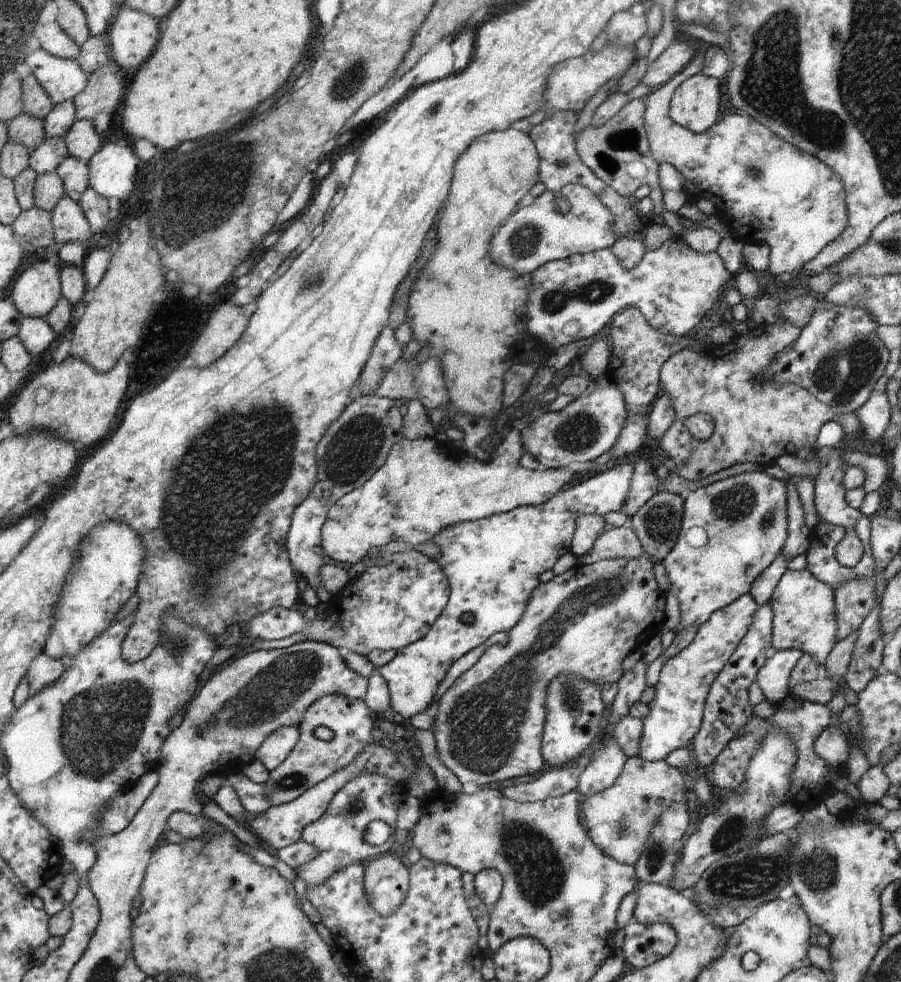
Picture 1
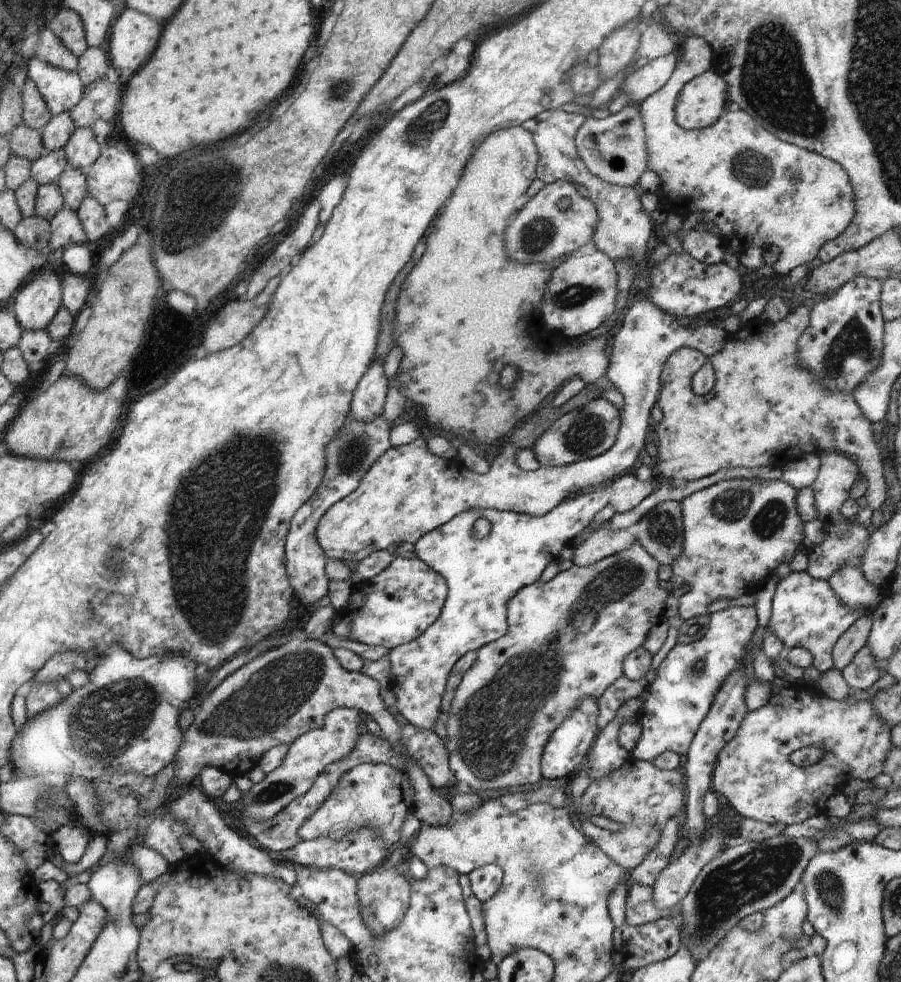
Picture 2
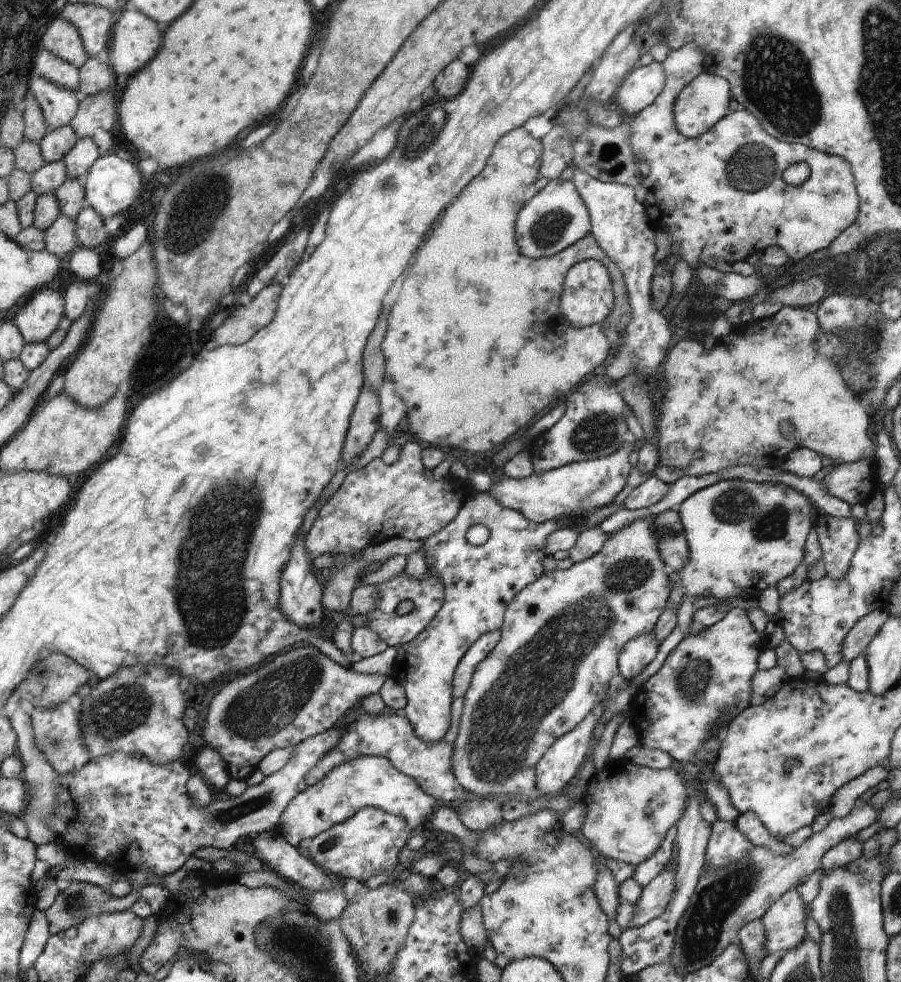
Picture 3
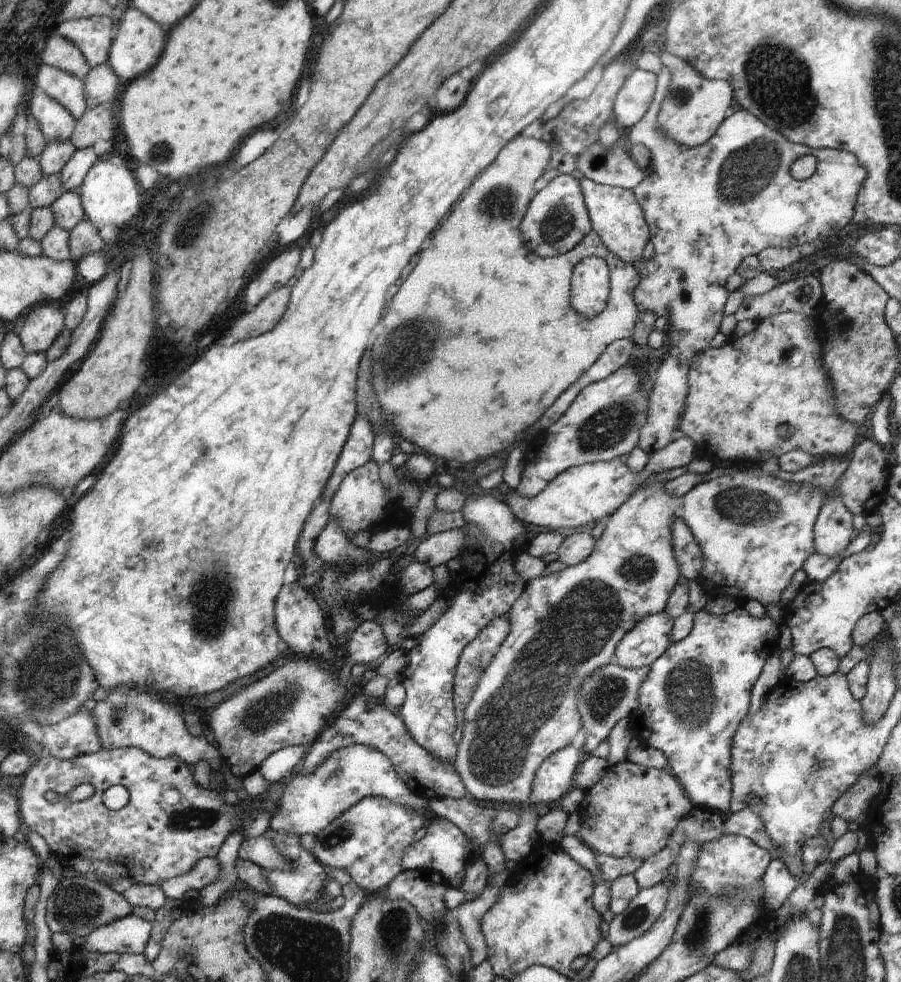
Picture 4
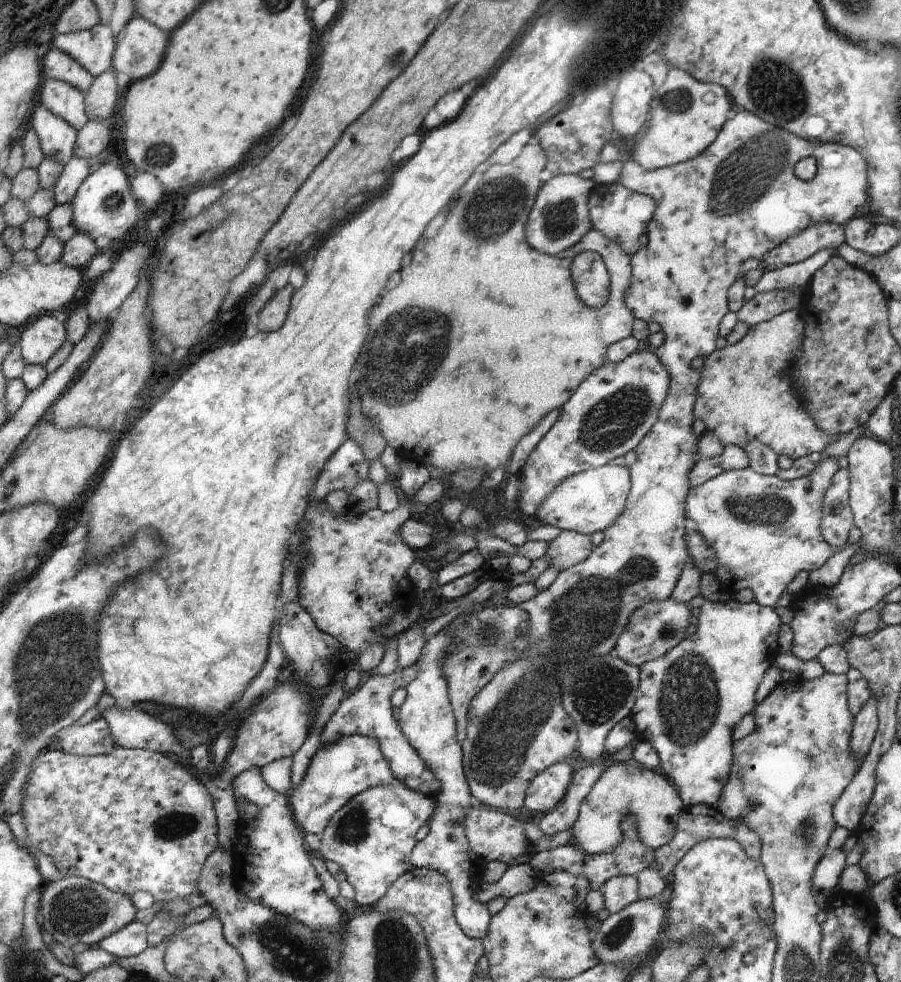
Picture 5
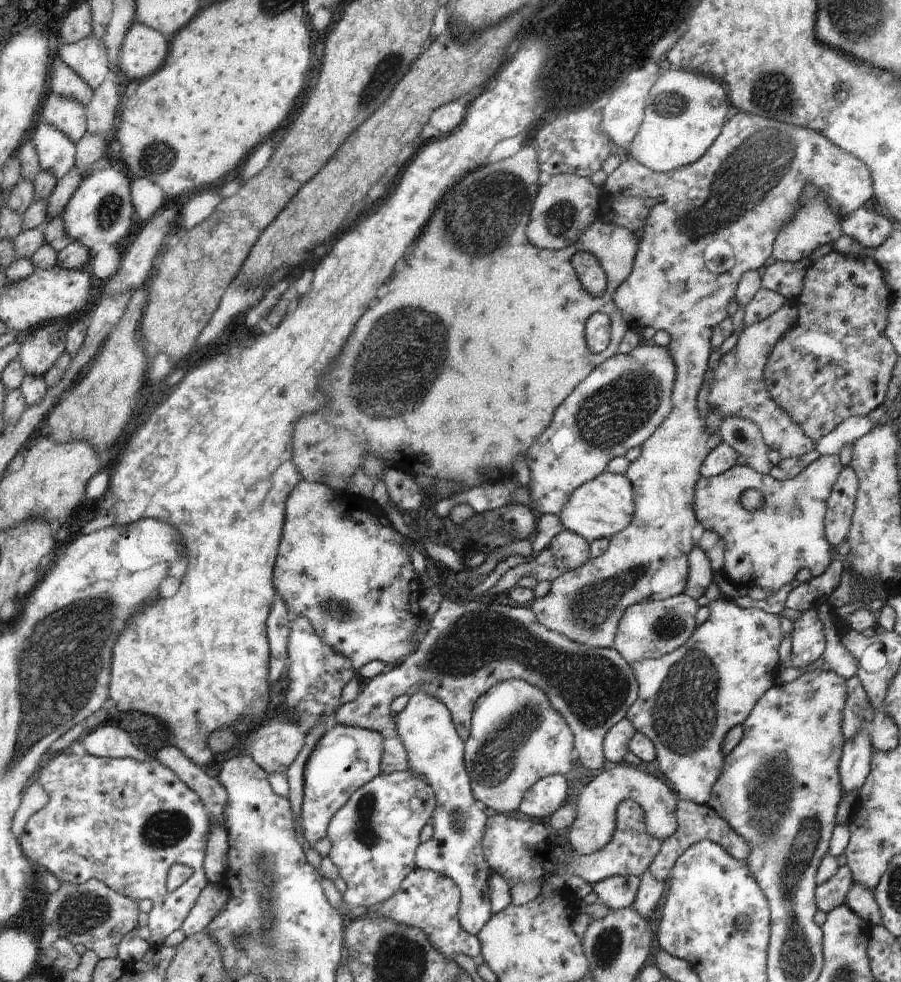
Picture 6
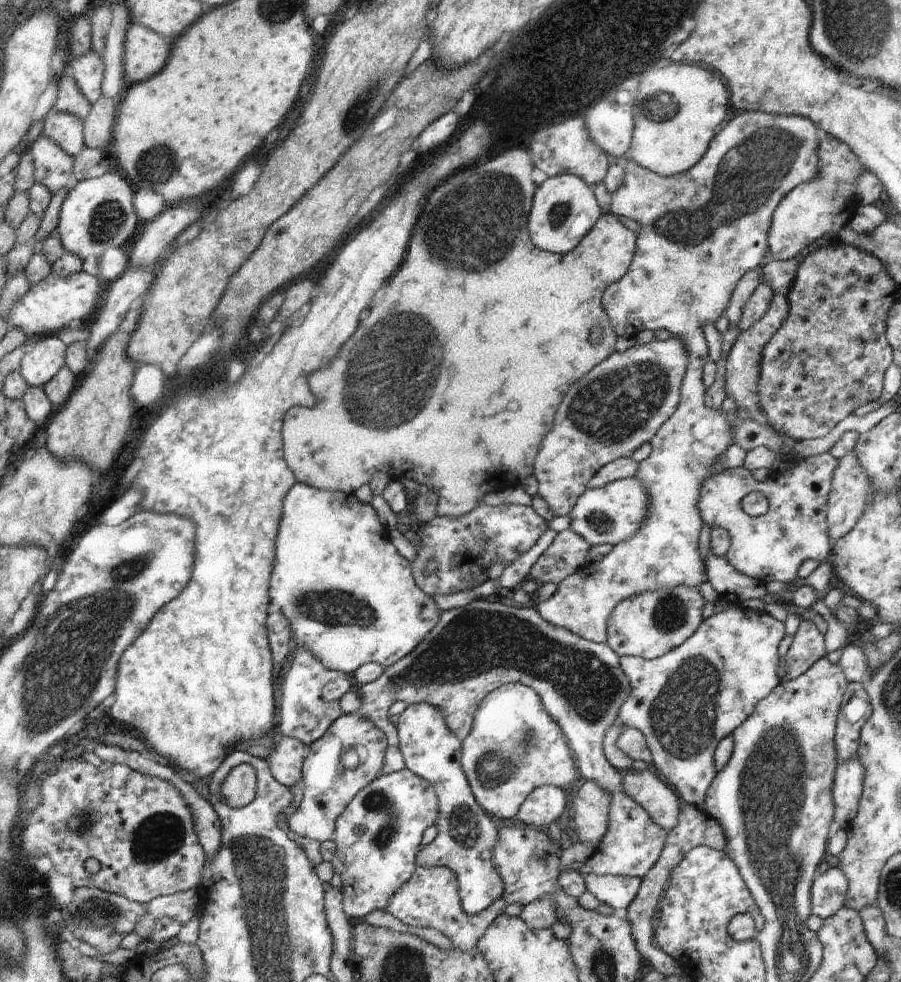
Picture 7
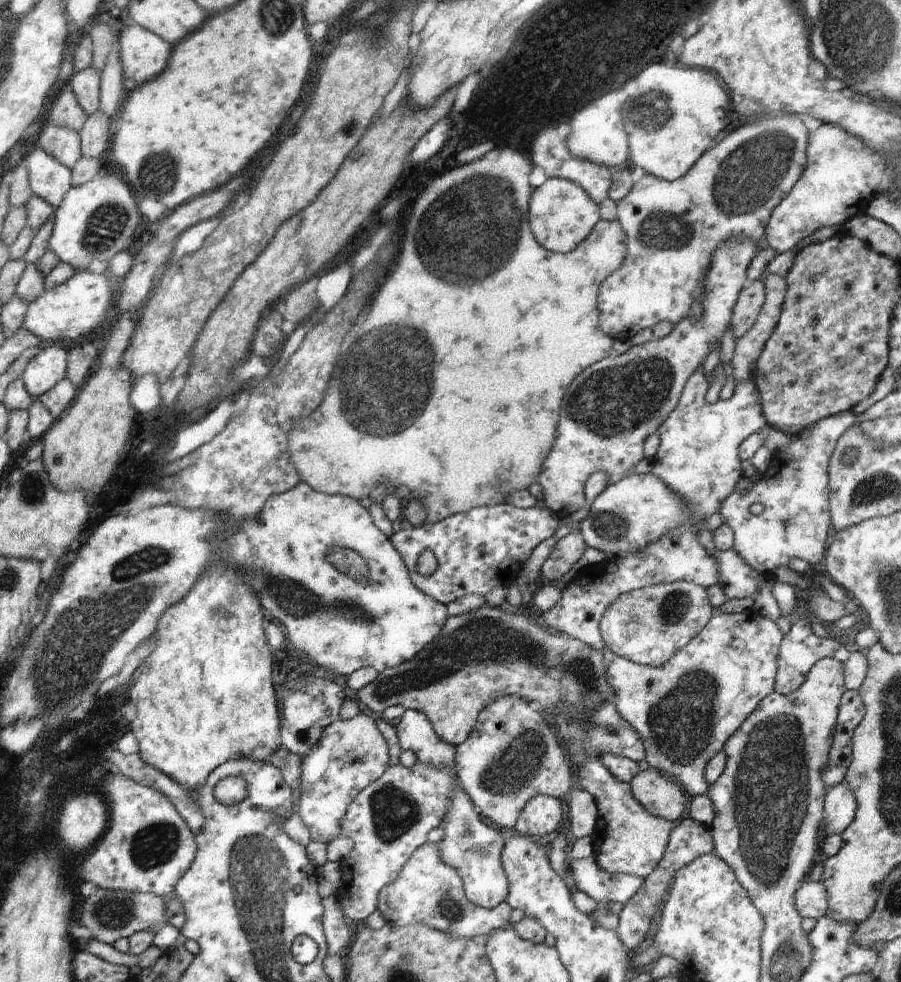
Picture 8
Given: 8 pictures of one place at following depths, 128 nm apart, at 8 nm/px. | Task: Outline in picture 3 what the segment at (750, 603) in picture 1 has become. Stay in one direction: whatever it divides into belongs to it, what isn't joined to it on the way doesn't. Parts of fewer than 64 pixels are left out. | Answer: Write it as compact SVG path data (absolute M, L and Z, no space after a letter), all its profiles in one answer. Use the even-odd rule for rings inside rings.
M730 608L724 618L717 621L704 632L689 634L670 652L660 671L644 682L639 690L639 696L633 700L631 715L640 736L640 745L648 750L657 749L672 756L673 760L680 763L683 768L694 769L696 764L702 768L697 774L698 786L704 792L707 801L716 808L719 820L735 822L740 813L728 798L728 792L718 784L712 765L718 756L720 745L709 744L716 724L726 718L726 714L736 718L742 710L750 707L750 680L752 674L758 670L758 656L766 650L764 635L756 633L755 628L748 618L748 611L740 608Z

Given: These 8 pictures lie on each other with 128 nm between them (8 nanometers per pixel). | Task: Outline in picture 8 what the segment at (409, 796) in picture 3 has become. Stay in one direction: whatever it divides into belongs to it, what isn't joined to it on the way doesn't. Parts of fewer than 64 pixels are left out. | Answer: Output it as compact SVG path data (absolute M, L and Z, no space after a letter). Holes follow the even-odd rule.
M360 712L354 718L333 722L324 728L318 742L311 746L310 751L302 757L300 762L300 800L295 809L299 812L306 828L309 830L312 841L328 844L335 838L340 837L341 820L346 816L348 806L351 805L351 802L361 790L378 780L390 766L388 744L378 731L374 721L374 716L368 716Z

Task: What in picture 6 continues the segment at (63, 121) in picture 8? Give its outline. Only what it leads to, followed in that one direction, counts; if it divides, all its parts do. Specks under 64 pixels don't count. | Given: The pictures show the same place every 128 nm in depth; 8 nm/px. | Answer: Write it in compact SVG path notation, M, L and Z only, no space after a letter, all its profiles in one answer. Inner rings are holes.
M58 56L52 57L52 80L47 91L58 96L74 99L86 106L93 97L93 90Z

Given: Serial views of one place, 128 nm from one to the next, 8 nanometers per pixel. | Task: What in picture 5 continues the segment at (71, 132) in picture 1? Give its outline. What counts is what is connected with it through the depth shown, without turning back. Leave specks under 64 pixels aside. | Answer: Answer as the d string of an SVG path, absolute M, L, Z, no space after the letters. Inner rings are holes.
M72 157L64 166L53 188L57 205L71 203L76 191L91 173L94 164L78 157Z

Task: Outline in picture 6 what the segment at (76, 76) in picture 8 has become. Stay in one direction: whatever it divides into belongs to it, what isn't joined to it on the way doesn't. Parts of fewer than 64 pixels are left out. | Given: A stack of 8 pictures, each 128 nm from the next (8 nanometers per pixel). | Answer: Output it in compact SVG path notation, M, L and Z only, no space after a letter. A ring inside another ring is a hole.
M93 34L77 43L63 43L56 56L62 59L64 64L80 76L92 90L110 77L110 65L104 41Z

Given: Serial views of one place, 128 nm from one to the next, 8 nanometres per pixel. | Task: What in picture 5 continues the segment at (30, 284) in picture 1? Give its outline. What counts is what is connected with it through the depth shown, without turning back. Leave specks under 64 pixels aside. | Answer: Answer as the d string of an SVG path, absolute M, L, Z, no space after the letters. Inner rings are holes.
M51 314L36 317L26 325L17 348L26 364L44 366L67 339L65 326Z

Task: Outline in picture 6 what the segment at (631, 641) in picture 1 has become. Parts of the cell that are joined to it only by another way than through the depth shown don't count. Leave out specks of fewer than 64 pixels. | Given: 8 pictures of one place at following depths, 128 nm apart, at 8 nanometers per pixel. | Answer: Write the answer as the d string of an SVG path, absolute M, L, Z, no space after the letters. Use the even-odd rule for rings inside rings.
M734 111L729 116L728 120L721 128L720 136L712 143L712 146L704 153L704 156L700 157L700 160L693 162L689 165L678 167L676 170L670 172L659 173L645 167L640 164L634 157L628 158L625 162L621 162L620 166L616 170L607 176L607 181L603 185L603 192L611 197L636 197L639 199L654 199L654 207L650 208L648 216L645 218L645 234L642 234L641 239L638 240L637 251L633 262L633 269L630 276L624 283L620 284L614 291L613 301L619 308L620 314L628 326L633 331L636 329L645 329L647 326L652 326L657 331L666 331L671 336L671 343L668 350L672 355L673 362L676 365L676 380L673 384L672 391L672 412L664 419L664 422L656 429L656 432L652 434L641 447L641 455L636 460L630 463L628 470L625 473L625 477L632 483L634 493L635 509L633 512L633 519L630 524L618 534L609 538L609 548L600 557L595 559L589 559L583 565L580 565L577 569L563 572L556 580L551 582L551 589L548 596L544 598L537 598L534 600L534 604L530 606L530 610L536 615L538 622L543 624L551 631L559 632L561 635L567 636L574 642L588 645L594 648L613 648L616 629L620 618L624 614L624 611L633 604L640 601L650 599L653 601L661 601L680 593L685 592L685 586L689 575L688 553L696 546L692 539L692 529L699 522L697 521L693 504L695 501L695 488L696 483L700 476L700 467L704 462L704 459L708 456L709 452L712 452L718 443L722 443L721 434L713 433L707 426L707 419L700 415L698 407L696 405L696 397L704 382L704 374L708 369L708 359L713 352L710 339L715 334L716 327L728 316L728 304L730 300L735 296L735 290L737 284L740 282L742 275L746 271L758 271L764 268L765 260L770 258L773 251L773 244L776 240L778 231L784 226L786 221L792 218L793 212L799 205L800 193L806 183L811 183L817 186L822 194L825 196L830 208L840 217L844 218L847 214L854 212L860 207L864 207L873 203L874 200L874 187L870 169L852 153L846 152L839 146L836 146L831 140L828 140L825 136L822 136L819 132L813 131L809 128L804 128L793 124L784 124L783 122L776 122L776 120L766 120L766 118L760 118L760 116L754 116L754 114L748 114L747 112L738 112L734 114ZM718 240L726 242L732 250L732 256L734 260L730 260L730 270L728 272L722 272L722 274L716 274L714 270L708 268L706 260L702 260L702 252L706 254L706 248L710 244L716 244ZM508 679L495 684L476 701L469 737L464 741L463 761L472 794L488 812L516 812L524 793L537 780L550 775L570 777L575 757L570 728L537 686L522 679Z

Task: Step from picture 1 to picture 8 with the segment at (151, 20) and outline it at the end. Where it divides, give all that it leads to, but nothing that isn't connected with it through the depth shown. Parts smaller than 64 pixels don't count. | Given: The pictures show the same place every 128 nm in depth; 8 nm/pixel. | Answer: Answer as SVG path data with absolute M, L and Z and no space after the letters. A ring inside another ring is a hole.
M130 22L118 35L125 79L133 79L140 85L156 78L167 68L174 46Z

